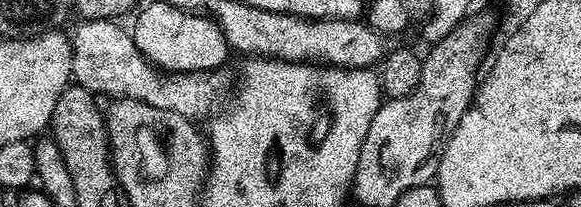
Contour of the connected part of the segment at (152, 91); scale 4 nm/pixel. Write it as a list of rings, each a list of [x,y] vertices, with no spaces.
[[[115,20],[79,22],[72,39],[72,81],[81,85],[91,93],[103,95],[109,93],[109,98],[119,99],[129,97],[142,103],[150,103],[150,107],[158,107],[162,111],[178,111],[178,115],[193,119],[207,118],[221,108],[220,100],[228,93],[228,81],[224,78],[223,68],[213,69],[206,73],[166,73],[151,65],[138,51],[131,32],[127,28],[119,29]]]

